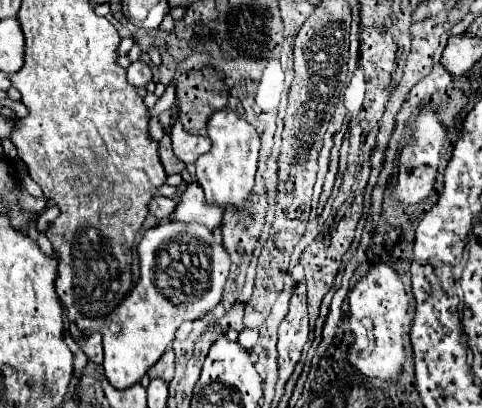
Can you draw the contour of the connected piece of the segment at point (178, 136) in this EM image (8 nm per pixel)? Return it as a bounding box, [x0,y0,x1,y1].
[171,106,211,164]

